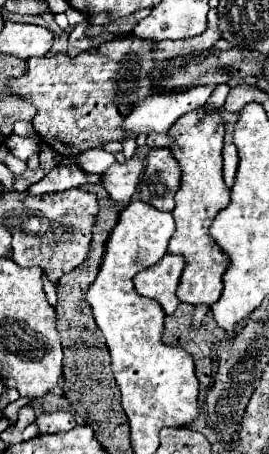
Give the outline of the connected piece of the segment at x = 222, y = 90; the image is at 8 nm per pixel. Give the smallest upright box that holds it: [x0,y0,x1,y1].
[208,85,230,109]

